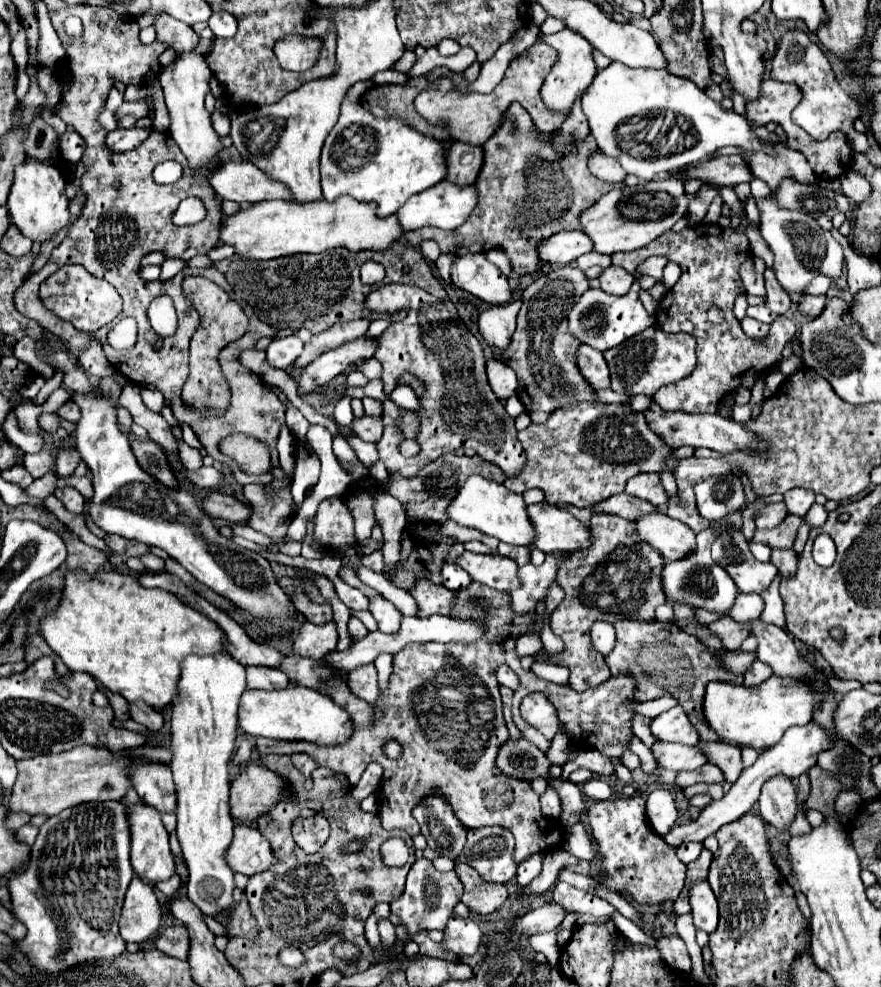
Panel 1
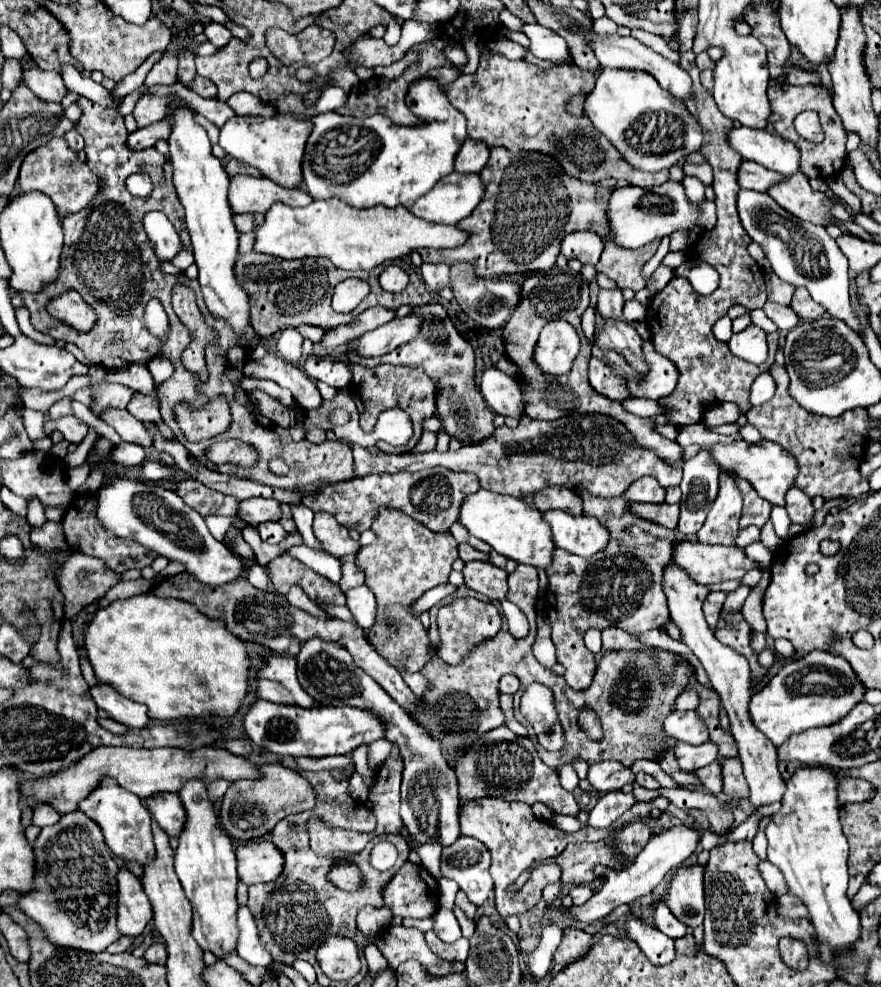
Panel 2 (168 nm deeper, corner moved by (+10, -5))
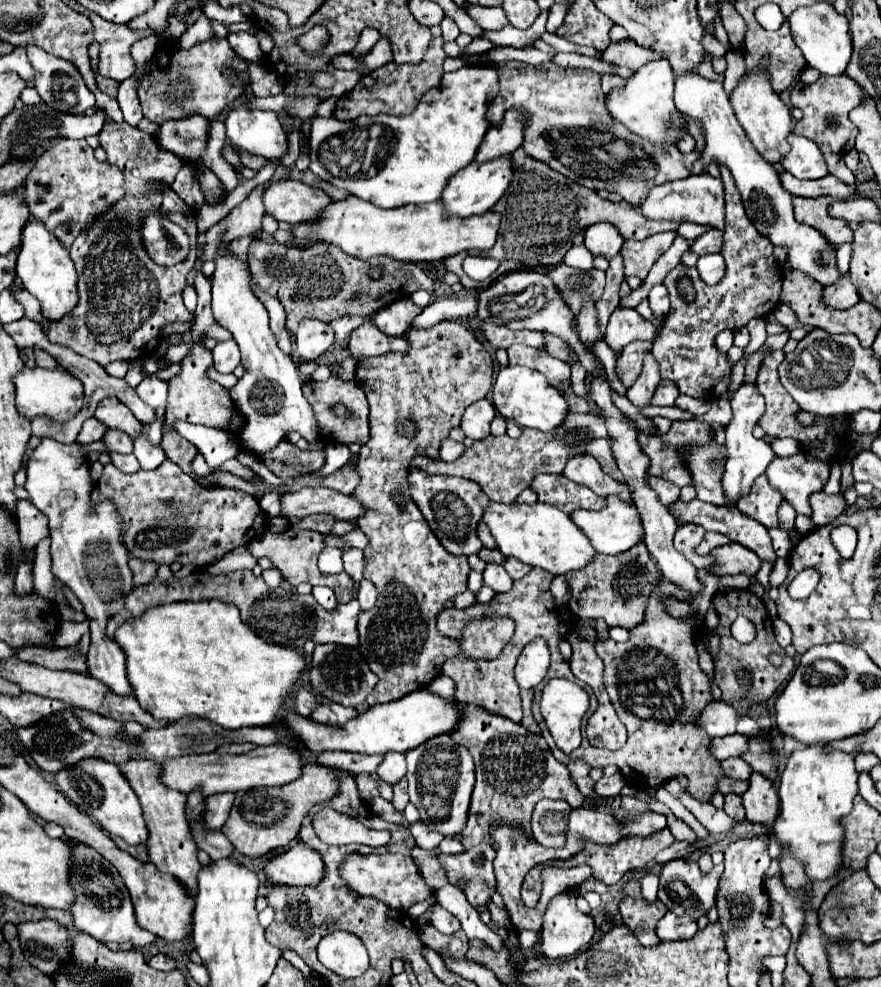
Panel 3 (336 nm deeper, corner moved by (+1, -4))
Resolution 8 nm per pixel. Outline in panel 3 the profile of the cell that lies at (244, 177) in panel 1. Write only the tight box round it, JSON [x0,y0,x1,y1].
[264,179,332,225]

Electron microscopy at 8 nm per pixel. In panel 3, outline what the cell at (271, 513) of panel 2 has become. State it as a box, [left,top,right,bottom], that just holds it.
[282,487,366,525]

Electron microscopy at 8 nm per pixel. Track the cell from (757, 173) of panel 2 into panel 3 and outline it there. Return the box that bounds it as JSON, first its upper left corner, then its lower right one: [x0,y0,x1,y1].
[780,173,856,201]

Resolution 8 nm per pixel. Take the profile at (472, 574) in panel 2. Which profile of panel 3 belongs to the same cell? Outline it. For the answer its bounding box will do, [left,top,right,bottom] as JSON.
[484,563,512,593]

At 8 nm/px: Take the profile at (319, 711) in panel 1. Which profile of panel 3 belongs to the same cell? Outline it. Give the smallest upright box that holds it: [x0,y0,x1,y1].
[284,689,462,753]

